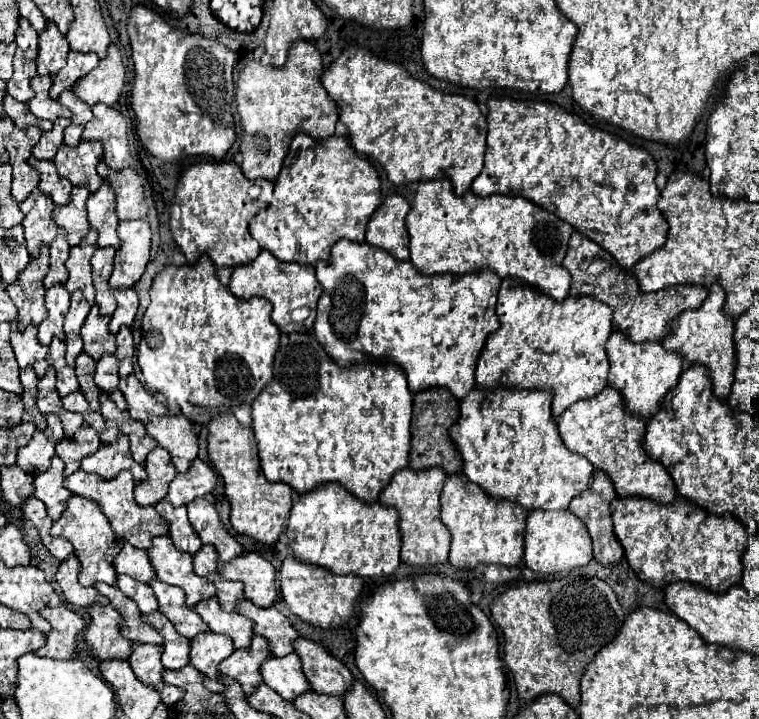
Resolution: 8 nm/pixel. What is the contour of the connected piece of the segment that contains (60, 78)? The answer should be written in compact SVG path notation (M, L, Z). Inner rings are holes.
M69 52L67 56L67 64L55 74L55 80L53 80L53 86L51 86L51 96L53 100L57 100L57 96L63 92L63 90L69 90L73 88L73 84L85 76L87 72L91 72L93 68L97 68L97 62L99 58L93 56L93 54L81 54L81 52Z

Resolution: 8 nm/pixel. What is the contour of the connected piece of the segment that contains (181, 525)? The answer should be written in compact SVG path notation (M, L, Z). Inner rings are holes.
M161 500L155 504L155 510L169 522L169 536L171 536L173 544L179 550L195 554L201 546L201 540L187 520L187 508L185 506L175 508L169 500Z

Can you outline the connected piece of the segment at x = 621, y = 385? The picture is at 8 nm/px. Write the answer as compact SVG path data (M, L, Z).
M613 332L607 340L607 356L609 356L609 386L615 388L625 404L625 410L639 416L643 422L649 422L661 408L665 394L677 384L683 364L673 356L673 352L665 352L659 342L633 344L621 332Z

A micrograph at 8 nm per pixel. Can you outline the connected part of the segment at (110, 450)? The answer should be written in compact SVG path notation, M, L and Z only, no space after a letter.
M119 434L117 442L113 444L103 444L95 454L85 456L81 460L81 468L85 472L95 472L101 478L113 478L121 470L129 470L135 478L135 482L141 482L147 478L147 472L143 464L137 464L131 458L129 452L129 438L125 434Z

